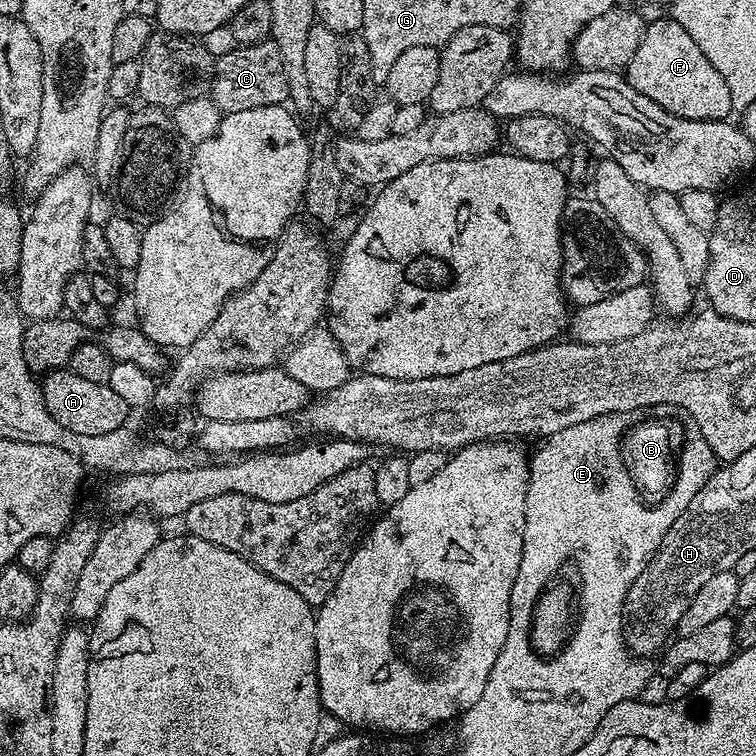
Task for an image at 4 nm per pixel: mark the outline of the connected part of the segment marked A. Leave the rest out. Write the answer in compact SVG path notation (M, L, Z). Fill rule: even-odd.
M62 368L47 373L42 380L42 391L46 410L54 417L54 422L74 434L107 434L129 423L130 409L121 396L114 394L108 384L90 382L87 378L78 378L69 370L62 374Z

